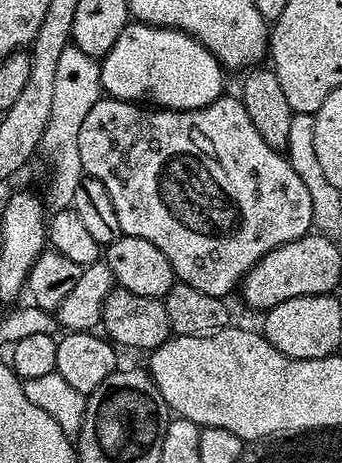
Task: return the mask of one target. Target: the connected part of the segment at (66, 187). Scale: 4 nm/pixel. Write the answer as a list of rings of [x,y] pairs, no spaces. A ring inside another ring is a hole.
[[[73,43],[66,45],[56,66],[52,115],[48,119],[48,127],[44,131],[40,146],[40,153],[50,160],[49,208],[51,210],[65,209],[74,204],[76,187],[80,187],[84,176],[78,146],[80,126],[88,116],[88,111],[92,111],[92,107],[96,107],[96,103],[102,100],[103,96],[101,64],[87,55],[80,46]]]

